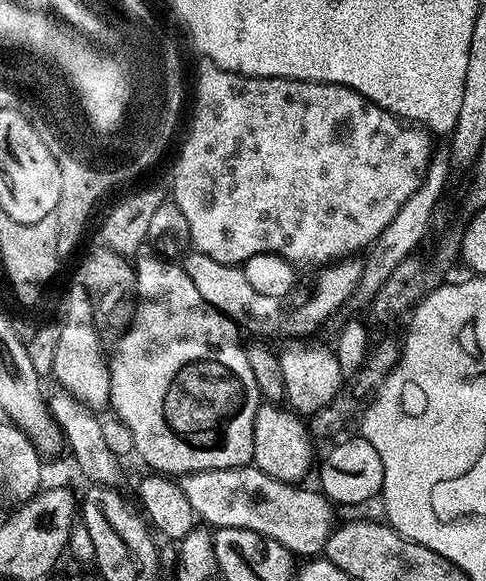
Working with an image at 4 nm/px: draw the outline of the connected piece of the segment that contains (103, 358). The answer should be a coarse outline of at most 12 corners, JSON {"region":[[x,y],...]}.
{"region":[[81,283],[65,297],[51,374],[88,409],[109,405],[107,353]]}

